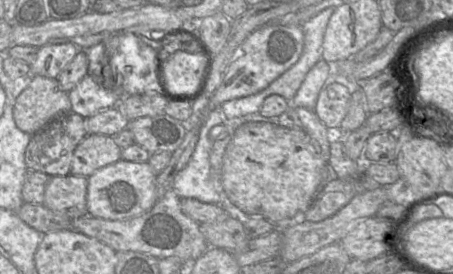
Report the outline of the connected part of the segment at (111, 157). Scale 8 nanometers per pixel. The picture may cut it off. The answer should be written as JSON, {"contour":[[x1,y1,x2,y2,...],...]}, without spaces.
{"contour":[[87,134,74,150,70,173,89,177,96,170,119,161,121,152,111,136]]}

